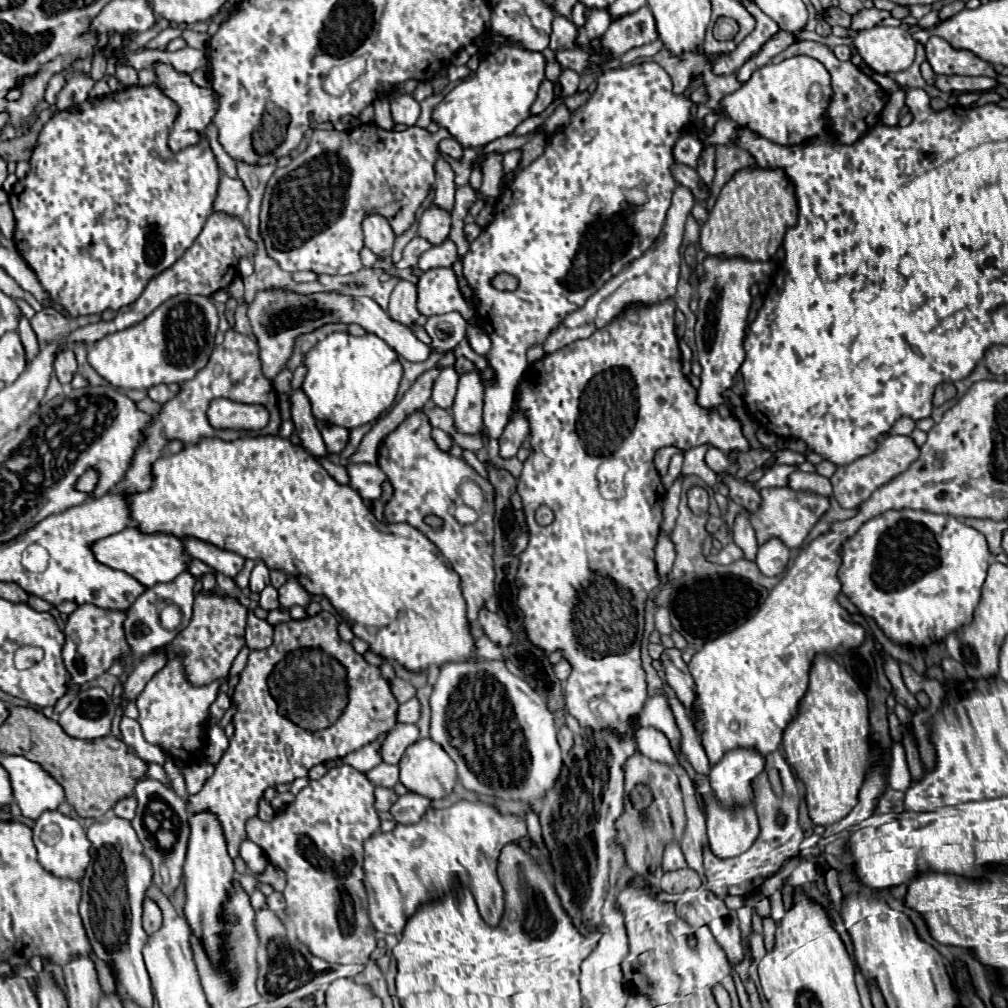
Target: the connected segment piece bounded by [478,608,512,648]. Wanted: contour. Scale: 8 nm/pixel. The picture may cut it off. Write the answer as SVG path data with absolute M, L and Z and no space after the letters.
M486 608L480 610L478 614L478 622L482 624L486 636L500 648L508 648L512 646L512 630L508 630L508 626L504 626L504 622L500 622L500 616L494 612L488 612Z

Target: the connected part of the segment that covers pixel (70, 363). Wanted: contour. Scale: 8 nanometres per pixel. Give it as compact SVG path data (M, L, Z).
M62 350L62 352L56 356L54 370L56 370L56 374L58 374L60 384L70 384L72 378L74 378L74 374L78 372L78 364L76 364L74 352L72 352L72 350Z

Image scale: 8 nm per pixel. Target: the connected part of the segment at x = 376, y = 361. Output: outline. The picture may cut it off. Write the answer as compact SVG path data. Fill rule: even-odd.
M332 332L306 354L304 366L308 368L306 378L304 378L306 380L306 396L312 404L314 418L328 422L328 424L344 426L348 430L358 428L358 426L368 424L368 422L374 422L384 412L388 412L394 404L394 398L398 394L398 388L400 388L402 374L404 374L398 354L376 334L352 336L348 332Z

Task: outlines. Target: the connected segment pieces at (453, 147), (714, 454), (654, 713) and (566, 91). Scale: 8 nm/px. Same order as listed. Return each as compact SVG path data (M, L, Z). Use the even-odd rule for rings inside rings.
M446 138L438 144L438 150L452 160L462 160L462 146L454 138Z
M710 446L708 448L708 452L706 452L706 464L714 470L714 472L736 472L736 464L722 452L722 450L718 450L718 448L714 448L714 446Z
M654 696L646 700L644 710L640 712L640 726L658 728L670 738L672 748L680 746L680 730L676 726L672 710L668 710L668 700L664 696Z
M562 68L562 74L560 74L560 84L562 84L562 98L574 94L578 90L580 83L580 75L576 74L574 70L570 68Z

